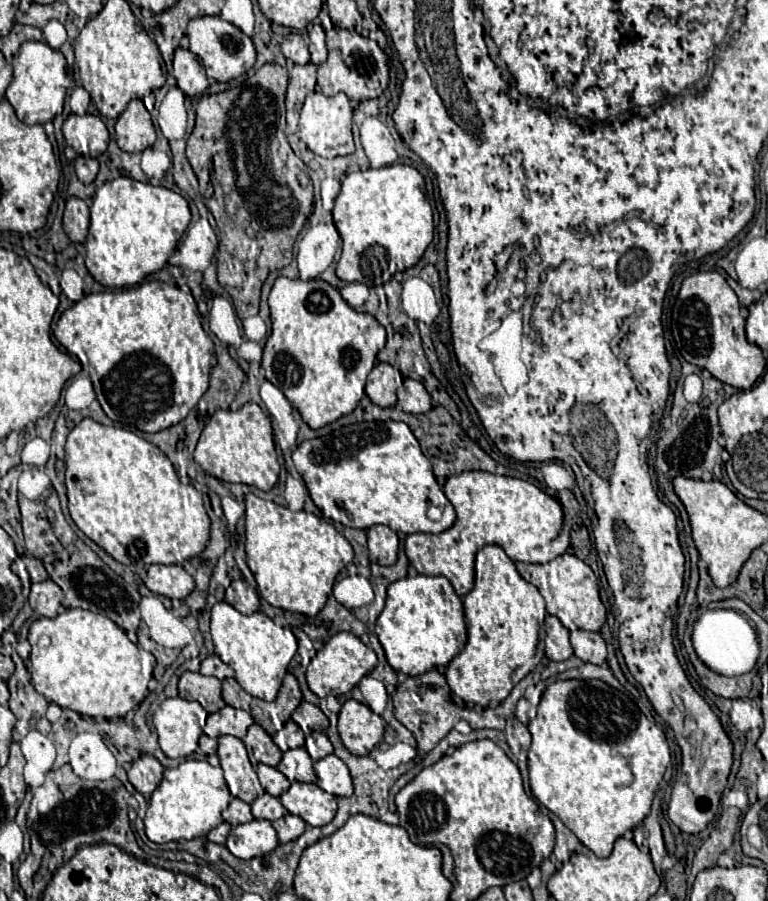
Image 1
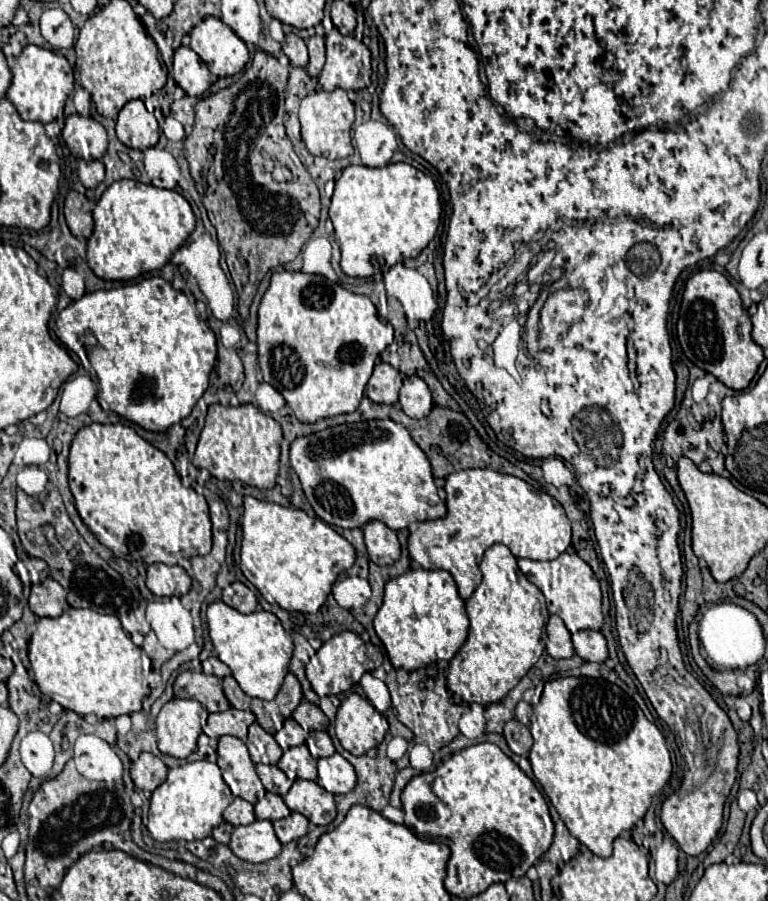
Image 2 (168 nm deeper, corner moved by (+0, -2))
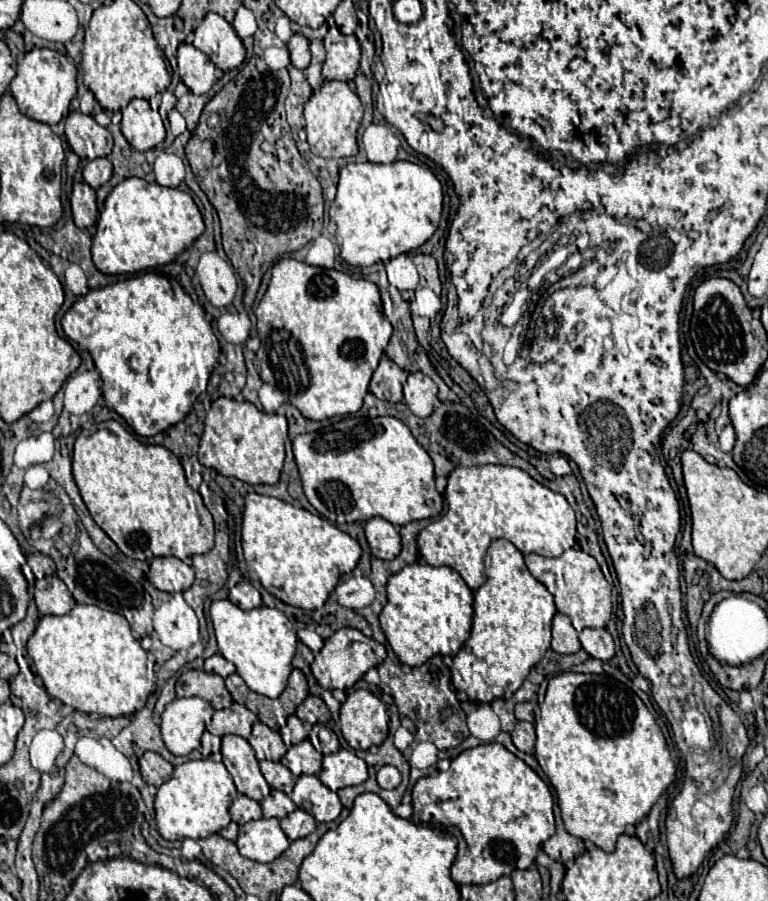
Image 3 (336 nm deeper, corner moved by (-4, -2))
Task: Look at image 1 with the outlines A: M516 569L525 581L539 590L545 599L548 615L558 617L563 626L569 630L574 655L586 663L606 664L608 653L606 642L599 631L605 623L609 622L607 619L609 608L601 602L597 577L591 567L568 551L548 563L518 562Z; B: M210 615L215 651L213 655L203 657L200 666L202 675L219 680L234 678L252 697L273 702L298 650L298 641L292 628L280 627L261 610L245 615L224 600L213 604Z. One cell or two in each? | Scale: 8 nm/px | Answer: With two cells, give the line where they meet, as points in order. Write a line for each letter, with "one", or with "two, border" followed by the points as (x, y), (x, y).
A: two, border (569, 631), (581, 628), (598, 632)
B: two, border (214, 654), (234, 672), (234, 677)

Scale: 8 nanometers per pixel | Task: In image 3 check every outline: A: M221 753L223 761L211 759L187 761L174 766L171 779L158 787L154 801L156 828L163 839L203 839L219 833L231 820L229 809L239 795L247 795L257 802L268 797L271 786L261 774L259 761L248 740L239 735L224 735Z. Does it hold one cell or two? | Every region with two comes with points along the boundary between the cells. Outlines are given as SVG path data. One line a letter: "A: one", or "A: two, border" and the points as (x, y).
A: two, border (222, 761), (232, 777), (236, 791), (239, 794)

